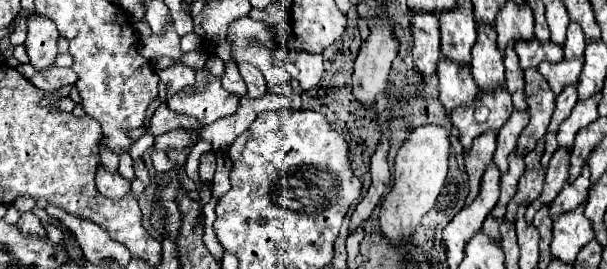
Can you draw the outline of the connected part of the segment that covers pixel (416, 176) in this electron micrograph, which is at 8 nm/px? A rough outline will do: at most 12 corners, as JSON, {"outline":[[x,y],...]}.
{"outline":[[418,126],[380,204],[392,242],[408,238],[446,182],[450,132]]}

